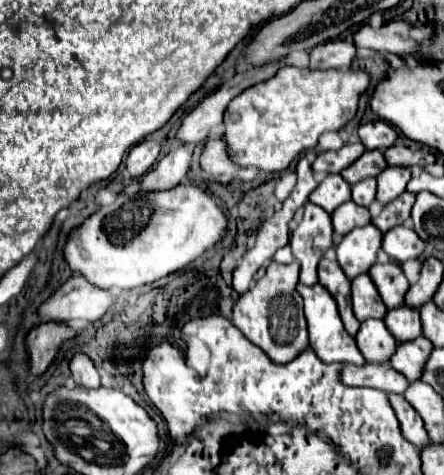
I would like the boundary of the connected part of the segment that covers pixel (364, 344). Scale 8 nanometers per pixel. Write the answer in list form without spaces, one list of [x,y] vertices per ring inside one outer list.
[[[382,319],[364,321],[354,339],[360,353],[370,363],[388,363],[388,359],[392,357],[392,351],[396,351],[396,339],[386,329]]]

